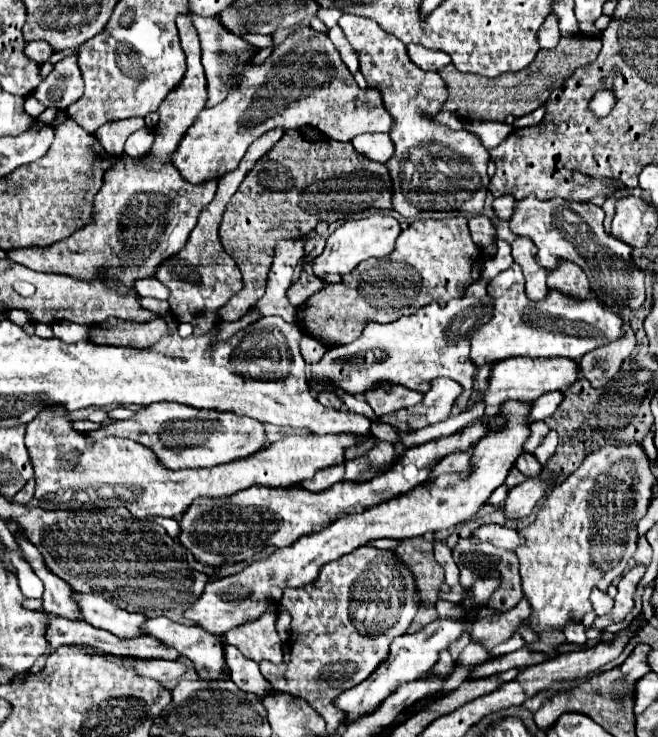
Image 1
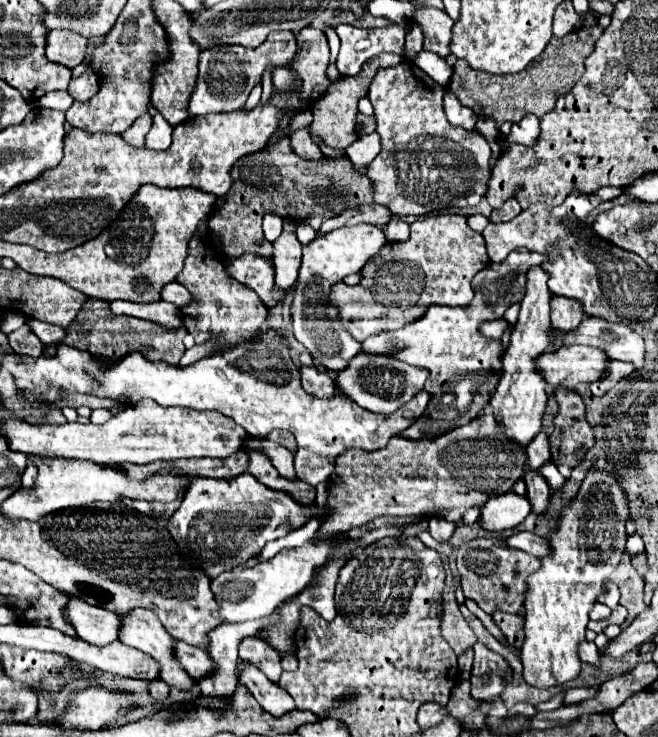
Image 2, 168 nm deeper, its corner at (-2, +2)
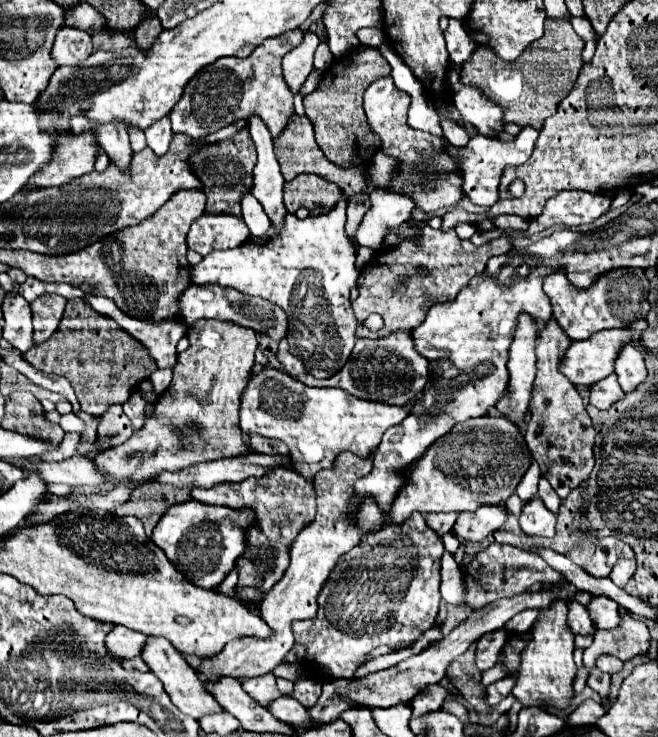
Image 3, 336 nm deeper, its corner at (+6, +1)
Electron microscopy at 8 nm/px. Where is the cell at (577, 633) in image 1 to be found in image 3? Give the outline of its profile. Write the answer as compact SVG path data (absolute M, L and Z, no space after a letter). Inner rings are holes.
M594 668L594 672L588 678L588 686L602 696L602 704L604 706L610 706L610 700L608 700L608 694L610 694L610 674L604 674L598 668Z

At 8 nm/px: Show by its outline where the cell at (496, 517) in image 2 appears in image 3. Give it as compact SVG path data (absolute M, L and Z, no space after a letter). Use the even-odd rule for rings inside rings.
M478 508L478 512L462 512L452 528L452 532L466 542L482 542L488 534L498 530L508 512L506 508Z

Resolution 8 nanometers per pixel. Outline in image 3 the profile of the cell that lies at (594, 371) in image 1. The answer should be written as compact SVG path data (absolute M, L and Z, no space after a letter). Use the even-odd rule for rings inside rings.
M610 374L598 384L594 384L590 392L590 404L596 406L598 410L608 410L612 404L616 404L622 398L624 398L624 392L616 380L616 374Z

